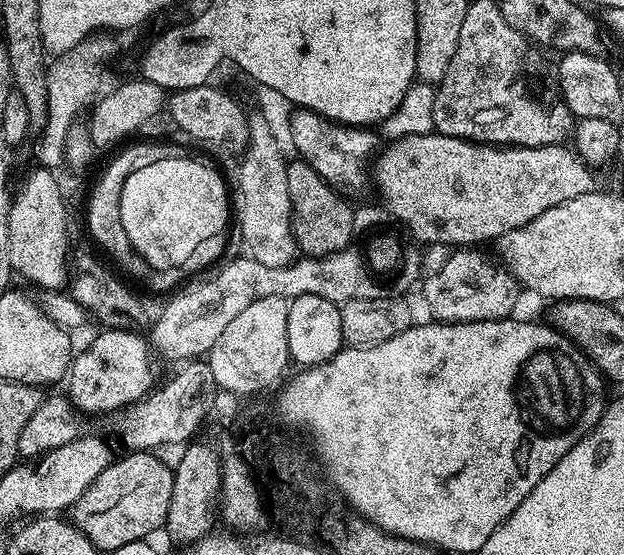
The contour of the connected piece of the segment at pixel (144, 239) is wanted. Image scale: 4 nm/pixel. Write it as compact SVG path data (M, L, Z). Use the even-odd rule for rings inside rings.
M195 157L178 160L158 160L158 164L150 164L146 168L138 168L126 176L126 184L122 184L122 228L126 228L128 242L150 264L159 270L180 270L183 262L188 262L192 254L200 250L220 230L230 222L230 190L224 187L220 174L212 166L204 162L195 162Z

